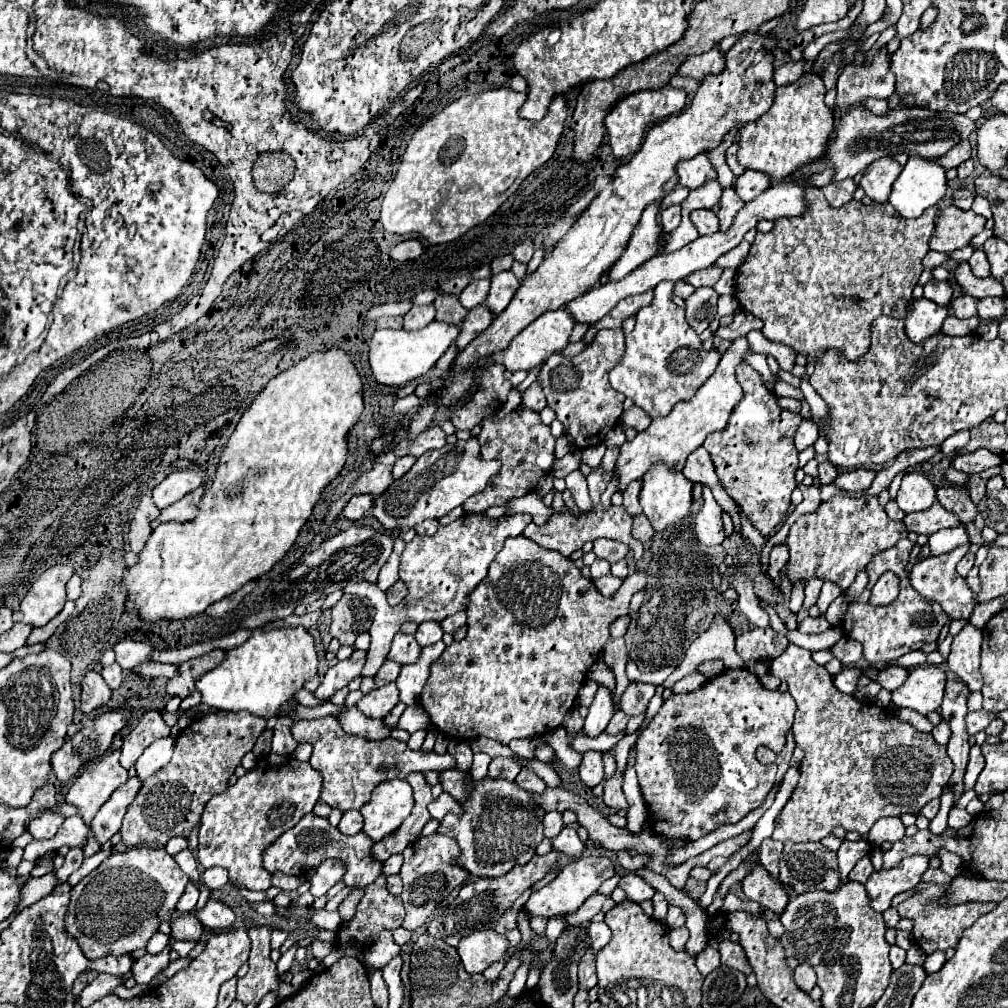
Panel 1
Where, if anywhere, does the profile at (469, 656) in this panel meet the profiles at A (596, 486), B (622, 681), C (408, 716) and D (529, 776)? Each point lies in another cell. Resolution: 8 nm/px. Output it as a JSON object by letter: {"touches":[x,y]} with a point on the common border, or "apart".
{"A":{"touches":[544,547]},"B":{"touches":[602,647]},"C":{"touches":[426,712]},"D":"apart"}

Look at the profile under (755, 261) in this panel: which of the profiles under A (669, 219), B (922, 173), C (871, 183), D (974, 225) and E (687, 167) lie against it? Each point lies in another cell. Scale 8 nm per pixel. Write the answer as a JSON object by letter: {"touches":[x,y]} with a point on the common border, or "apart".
{"A":"apart","B":{"touches":[907,217]},"C":{"touches":[880,203]},"D":{"touches":[934,230]},"E":"apart"}

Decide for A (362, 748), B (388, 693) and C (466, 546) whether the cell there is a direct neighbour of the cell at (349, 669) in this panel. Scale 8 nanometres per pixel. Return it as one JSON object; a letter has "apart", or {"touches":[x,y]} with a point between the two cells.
{"A":"apart","B":"apart","C":{"touches":[364,662]}}

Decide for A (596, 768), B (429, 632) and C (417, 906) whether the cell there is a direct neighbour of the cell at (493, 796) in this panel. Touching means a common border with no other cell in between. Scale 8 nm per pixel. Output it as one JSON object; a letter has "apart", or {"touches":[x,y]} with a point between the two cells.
{"A":"apart","B":"apart","C":{"touches":[459,853]}}

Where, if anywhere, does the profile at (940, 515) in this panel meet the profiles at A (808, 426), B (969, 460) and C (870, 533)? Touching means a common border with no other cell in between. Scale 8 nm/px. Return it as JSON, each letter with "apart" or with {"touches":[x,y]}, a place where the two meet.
{"A":"apart","B":"apart","C":{"touches":[905,525]}}

